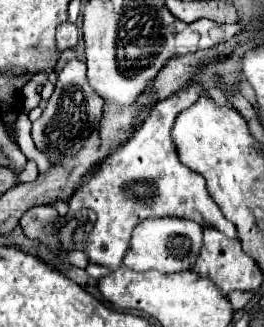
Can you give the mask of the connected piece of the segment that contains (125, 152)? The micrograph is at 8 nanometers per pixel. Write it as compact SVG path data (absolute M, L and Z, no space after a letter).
M193 84L187 90L157 102L155 110L151 110L141 128L137 128L135 134L121 148L117 148L117 152L109 154L101 162L99 172L91 174L69 199L69 210L72 212L83 212L83 209L97 212L97 220L89 230L85 248L85 254L93 264L101 264L111 270L119 268L125 250L129 248L133 228L151 216L189 218L197 224L217 228L227 238L237 238L235 224L223 216L219 206L207 194L203 176L181 164L177 148L171 140L175 118L179 112L195 104L199 96L207 96L207 90L201 84Z

